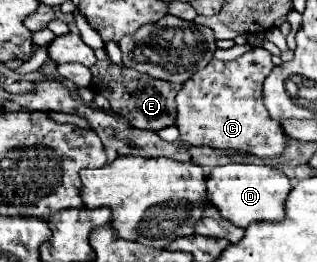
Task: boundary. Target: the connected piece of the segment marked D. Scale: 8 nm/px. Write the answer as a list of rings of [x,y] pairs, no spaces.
[[[229,163],[223,167],[211,167],[207,173],[207,193],[211,205],[215,205],[221,211],[221,217],[231,221],[237,227],[247,227],[255,221],[283,221],[285,207],[283,201],[287,201],[287,195],[291,193],[291,179],[281,173],[277,167],[271,165],[253,165],[253,163]]]

